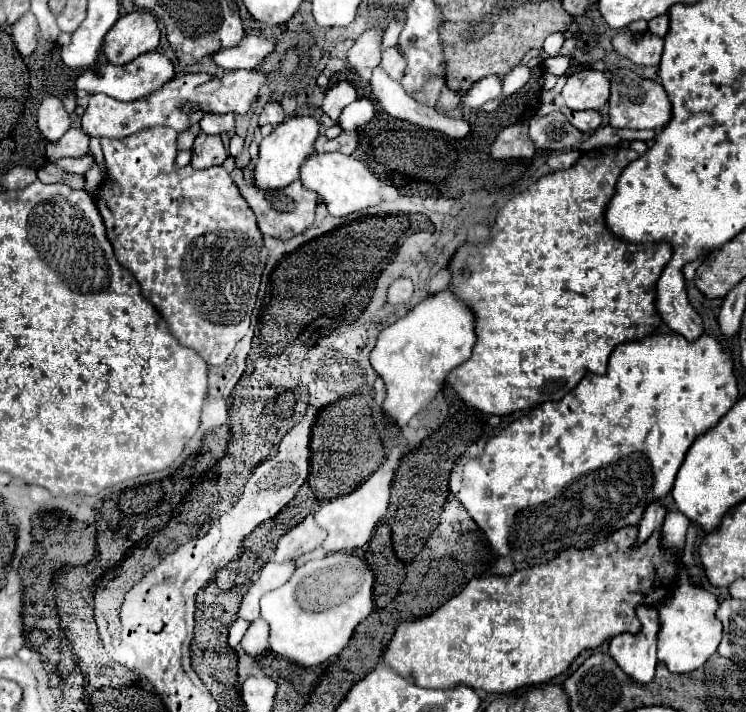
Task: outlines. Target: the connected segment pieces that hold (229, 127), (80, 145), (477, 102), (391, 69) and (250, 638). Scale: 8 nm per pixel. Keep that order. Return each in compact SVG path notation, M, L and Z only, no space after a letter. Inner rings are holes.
M206 113L200 121L200 127L206 129L210 135L220 135L220 133L234 133L234 113Z
M68 129L60 141L46 145L46 157L52 163L62 157L84 157L88 151L88 135L82 129Z
M490 75L474 83L464 95L461 95L462 104L468 108L479 108L489 99L492 99L493 86L490 85L491 81L494 81L493 99L500 98L502 96L501 79L496 75Z
M390 47L382 53L382 67L394 81L400 81L406 71L406 57L398 47Z
M260 615L258 619L250 621L249 628L241 640L241 646L247 654L260 657L269 648L268 637L269 625Z

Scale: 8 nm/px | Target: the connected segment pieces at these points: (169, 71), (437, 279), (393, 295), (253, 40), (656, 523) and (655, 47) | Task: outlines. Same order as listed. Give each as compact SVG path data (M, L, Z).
M148 51L140 57L136 57L134 61L126 63L126 65L104 65L104 75L96 73L94 69L86 69L84 75L80 75L76 79L76 89L84 89L90 95L92 93L106 93L108 97L114 97L118 101L134 101L140 97L146 97L150 93L154 93L156 89L160 89L166 81L170 81L174 77L174 67L170 63L170 59L158 51Z
M442 267L430 281L430 293L438 293L442 289L446 289L450 283L450 271L446 267Z
M406 277L396 279L388 289L388 303L396 305L396 303L408 303L408 299L412 297L412 281Z
M256 35L244 37L240 45L232 49L222 49L214 55L218 67L232 71L232 69L256 69L260 61L264 61L276 47L274 39L262 39Z
M654 501L652 505L648 505L648 509L644 511L644 517L640 521L640 535L638 535L638 543L646 541L654 529L662 527L664 523L664 515L666 515L666 507L660 501Z
M630 31L618 33L612 43L620 55L642 66L657 66L664 47L664 41L660 37L634 37Z

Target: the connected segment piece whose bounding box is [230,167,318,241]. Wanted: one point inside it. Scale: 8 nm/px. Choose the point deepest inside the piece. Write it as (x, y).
(283, 213)

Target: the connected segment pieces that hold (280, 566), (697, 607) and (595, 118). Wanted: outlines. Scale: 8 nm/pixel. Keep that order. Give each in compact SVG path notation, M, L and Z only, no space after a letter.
M270 561L266 563L262 569L254 573L251 577L251 583L248 591L244 595L238 615L242 615L242 619L248 620L254 615L248 613L248 607L258 607L258 613L260 612L260 598L268 595L268 592L272 589L278 589L282 587L294 573L296 569L296 563L294 561L284 561L284 563L276 563L276 561Z
M686 569L680 571L678 587L674 589L672 597L668 597L656 609L662 617L662 629L658 635L658 659L666 663L672 673L690 673L716 653L722 639L722 623L716 619L718 599L716 595L694 587L688 581Z
M552 103L552 105L542 105L542 107L538 109L540 115L546 115L546 113L550 113L550 111L560 111L562 115L566 115L566 119L568 119L578 131L582 131L582 133L592 133L592 131L596 131L596 129L600 127L600 123L602 123L602 117L600 117L598 111L572 111L572 109L568 109L566 105L556 105L556 107L554 107L554 103Z

